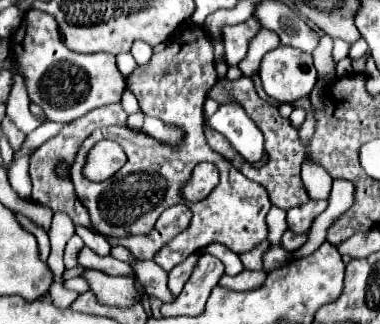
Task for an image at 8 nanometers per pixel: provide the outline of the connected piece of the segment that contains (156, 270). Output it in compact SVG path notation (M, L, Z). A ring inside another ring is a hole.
M135 261L133 269L141 277L141 283L149 295L161 299L163 303L175 299L167 289L167 273L155 261Z

